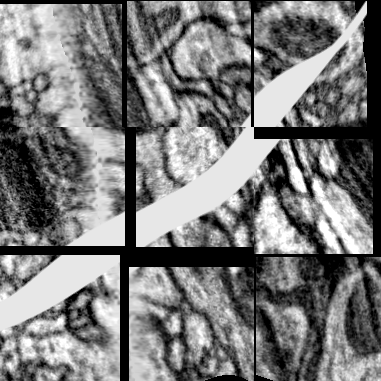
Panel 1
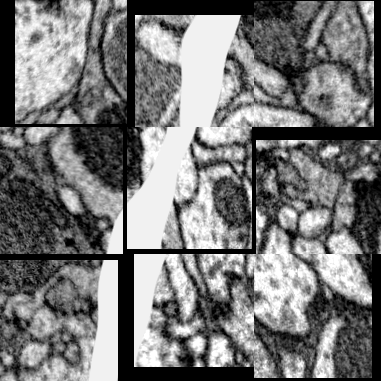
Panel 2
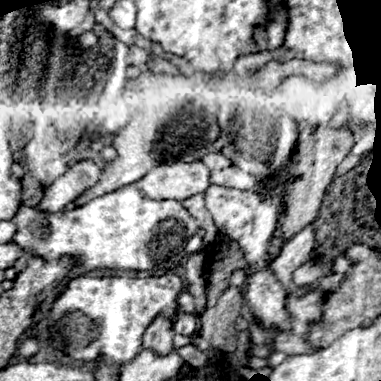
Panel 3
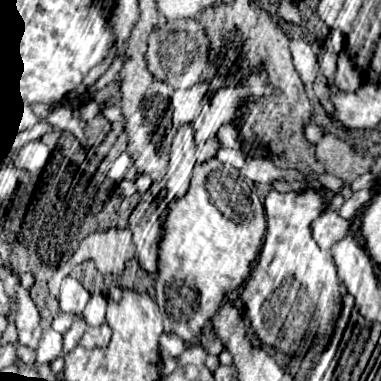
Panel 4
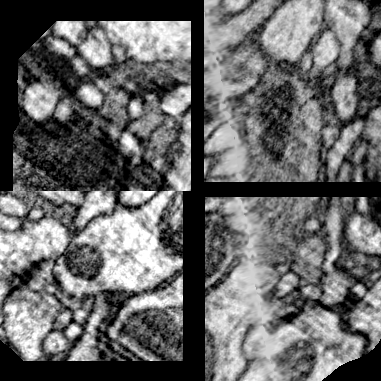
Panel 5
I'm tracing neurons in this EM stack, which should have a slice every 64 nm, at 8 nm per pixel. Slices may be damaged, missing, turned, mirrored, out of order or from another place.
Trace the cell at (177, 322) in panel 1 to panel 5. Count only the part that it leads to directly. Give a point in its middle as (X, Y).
(44, 270)

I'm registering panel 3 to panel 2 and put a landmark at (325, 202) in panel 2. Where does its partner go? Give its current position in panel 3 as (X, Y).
(204, 332)

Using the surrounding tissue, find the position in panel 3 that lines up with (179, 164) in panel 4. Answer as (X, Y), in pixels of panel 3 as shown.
(160, 183)

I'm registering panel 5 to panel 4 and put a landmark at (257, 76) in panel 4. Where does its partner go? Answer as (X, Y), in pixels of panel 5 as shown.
(290, 128)

